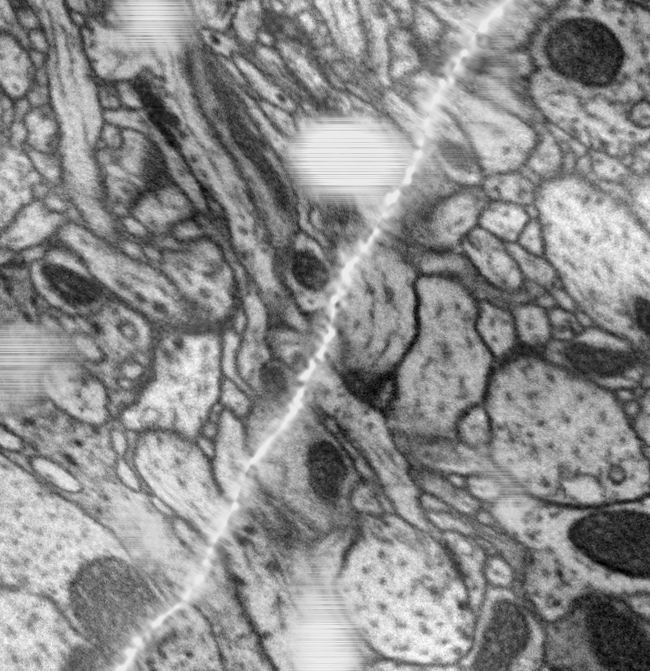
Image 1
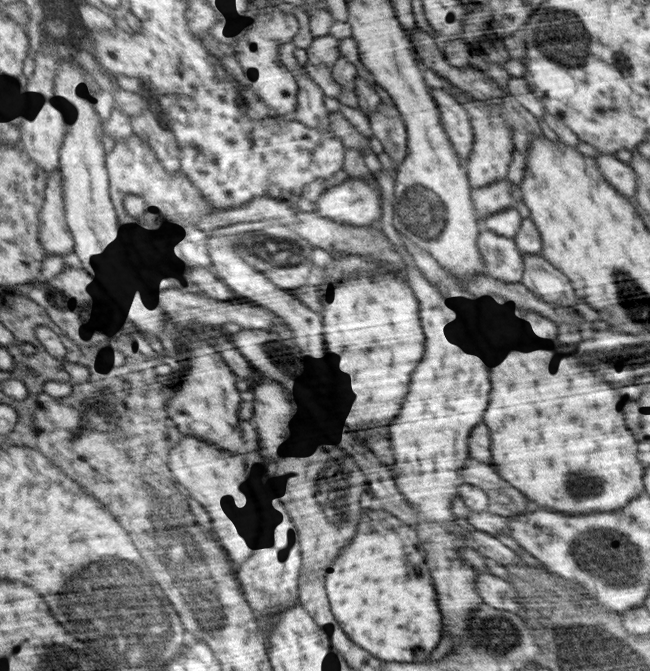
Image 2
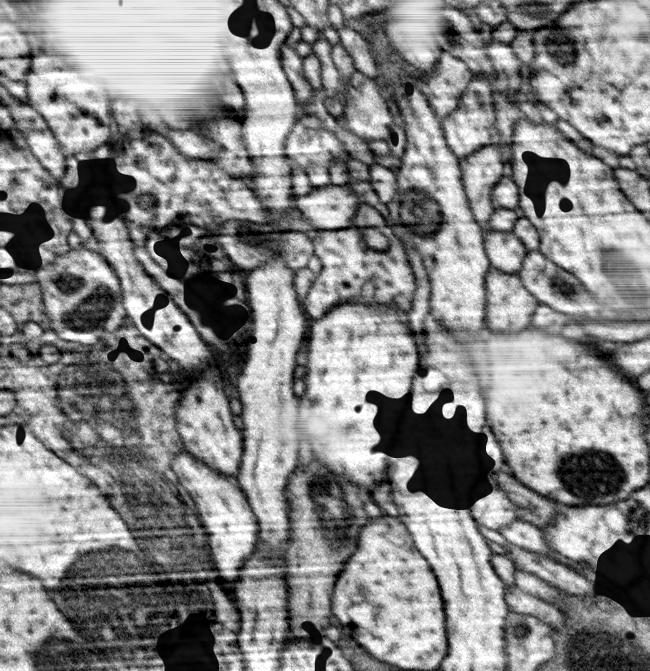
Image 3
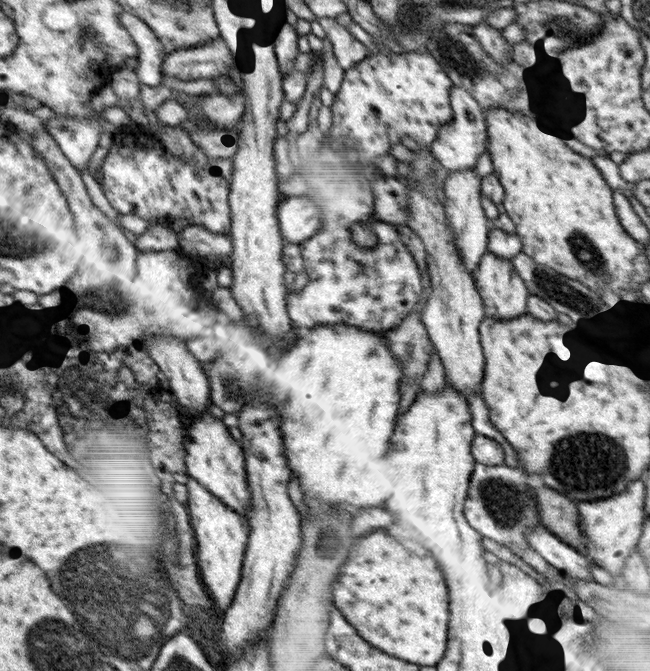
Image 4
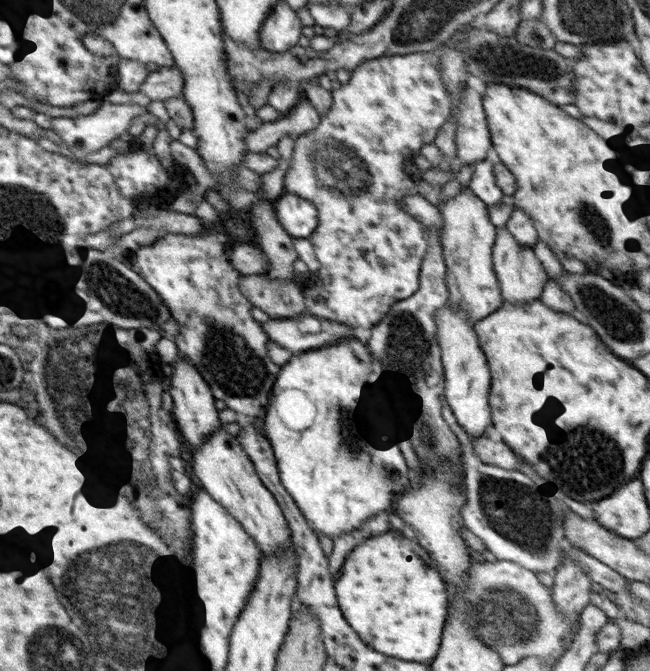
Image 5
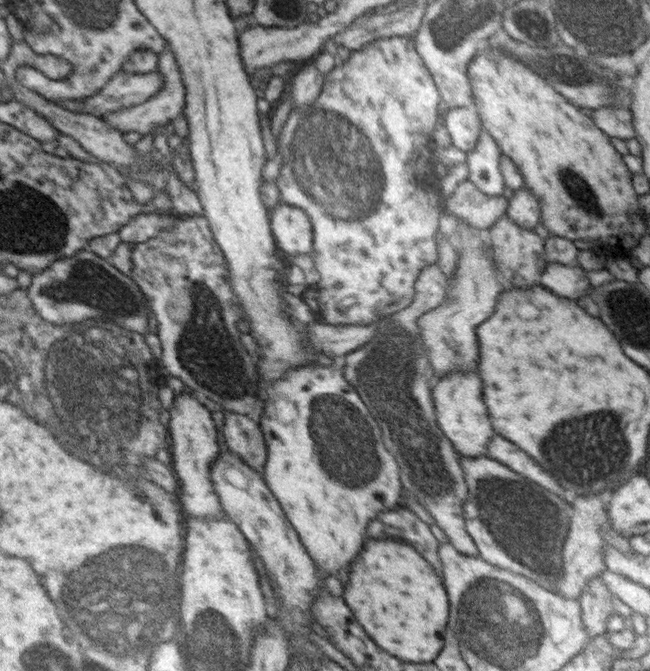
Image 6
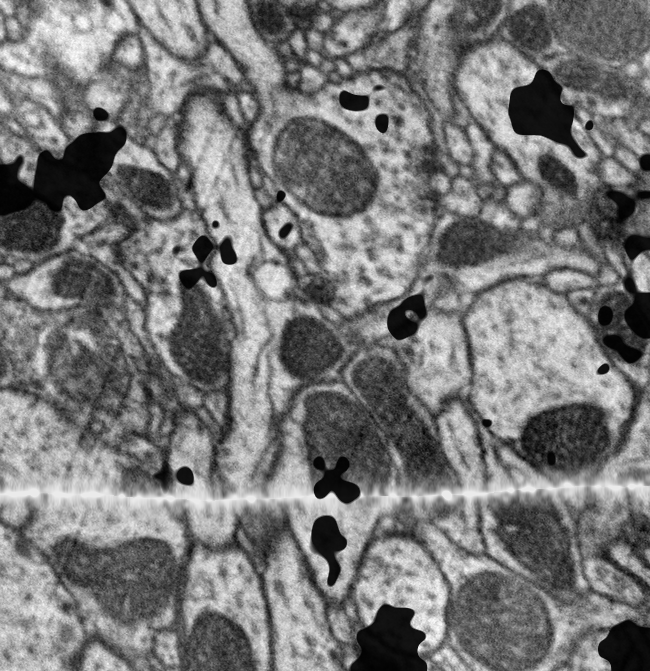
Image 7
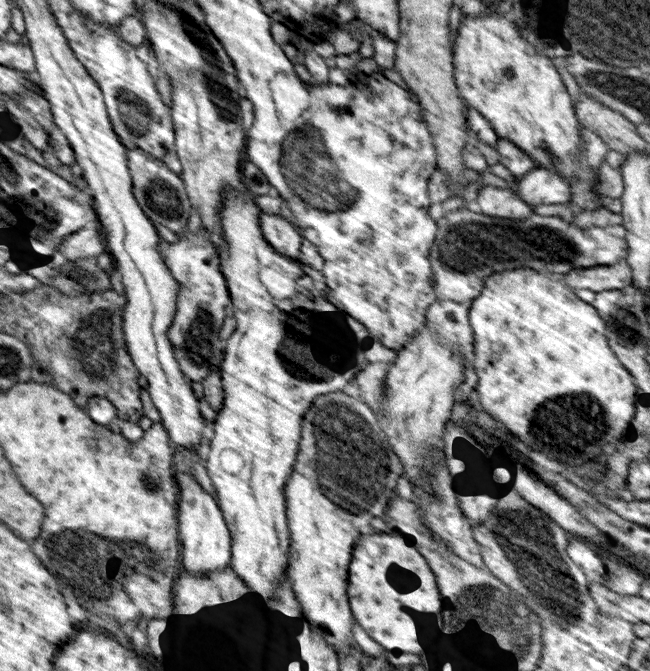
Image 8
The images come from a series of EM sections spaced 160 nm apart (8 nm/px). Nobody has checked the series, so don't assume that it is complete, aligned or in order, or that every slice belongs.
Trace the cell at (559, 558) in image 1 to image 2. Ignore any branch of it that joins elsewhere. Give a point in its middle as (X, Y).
(613, 559)

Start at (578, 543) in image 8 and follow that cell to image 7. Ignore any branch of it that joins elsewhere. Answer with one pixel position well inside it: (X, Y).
(603, 576)

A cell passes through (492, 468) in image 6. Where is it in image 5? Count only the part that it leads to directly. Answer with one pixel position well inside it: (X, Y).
(518, 522)

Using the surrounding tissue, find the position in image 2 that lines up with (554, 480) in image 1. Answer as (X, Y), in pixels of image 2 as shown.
(545, 489)

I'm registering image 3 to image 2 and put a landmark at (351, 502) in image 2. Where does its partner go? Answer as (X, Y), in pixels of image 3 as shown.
(352, 506)

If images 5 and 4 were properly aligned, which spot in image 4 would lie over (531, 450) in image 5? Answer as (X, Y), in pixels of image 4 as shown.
(529, 444)

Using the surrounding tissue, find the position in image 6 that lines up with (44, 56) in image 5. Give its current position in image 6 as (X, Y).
(42, 61)

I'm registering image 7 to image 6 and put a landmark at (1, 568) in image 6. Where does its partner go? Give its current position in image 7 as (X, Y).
(14, 557)

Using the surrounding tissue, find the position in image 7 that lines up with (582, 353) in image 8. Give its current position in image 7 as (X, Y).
(576, 353)

